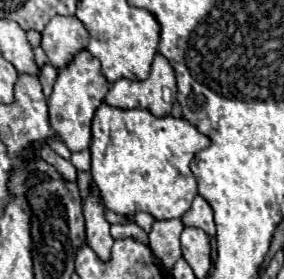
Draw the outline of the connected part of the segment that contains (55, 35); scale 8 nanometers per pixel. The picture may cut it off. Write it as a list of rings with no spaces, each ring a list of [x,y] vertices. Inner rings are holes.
[[[54,16],[42,32],[42,50],[56,68],[64,68],[74,58],[74,54],[86,46],[88,46],[88,32],[76,16]]]

